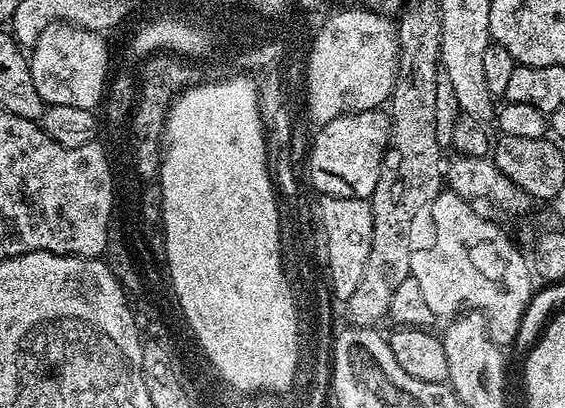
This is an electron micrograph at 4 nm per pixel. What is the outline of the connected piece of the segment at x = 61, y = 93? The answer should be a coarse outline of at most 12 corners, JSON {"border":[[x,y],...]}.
{"border":[[70,23],[28,60],[47,106],[97,110],[111,73],[105,36]]}

